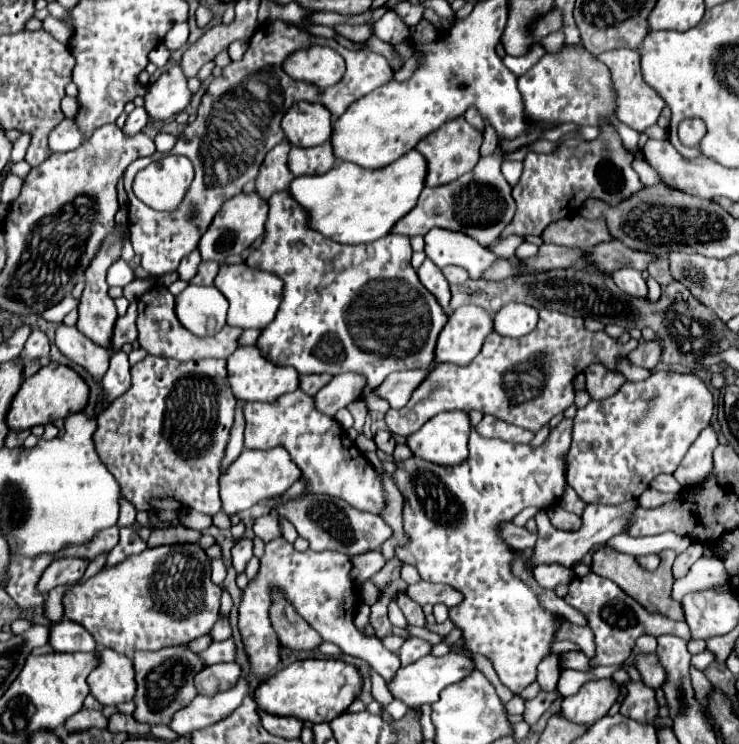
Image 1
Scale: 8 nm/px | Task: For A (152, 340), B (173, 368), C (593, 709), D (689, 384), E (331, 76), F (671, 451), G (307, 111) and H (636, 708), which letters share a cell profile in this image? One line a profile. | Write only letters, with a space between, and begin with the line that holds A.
A
B
C
D F
E
G
H

